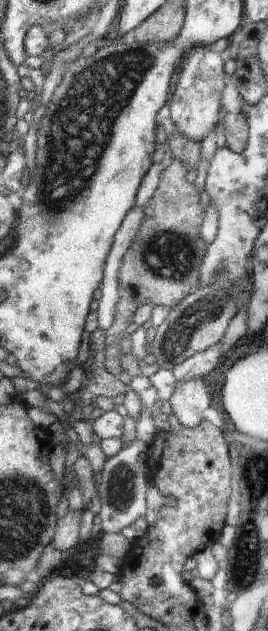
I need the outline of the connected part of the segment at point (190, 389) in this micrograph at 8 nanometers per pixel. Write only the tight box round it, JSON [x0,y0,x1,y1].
[168,379,211,429]

